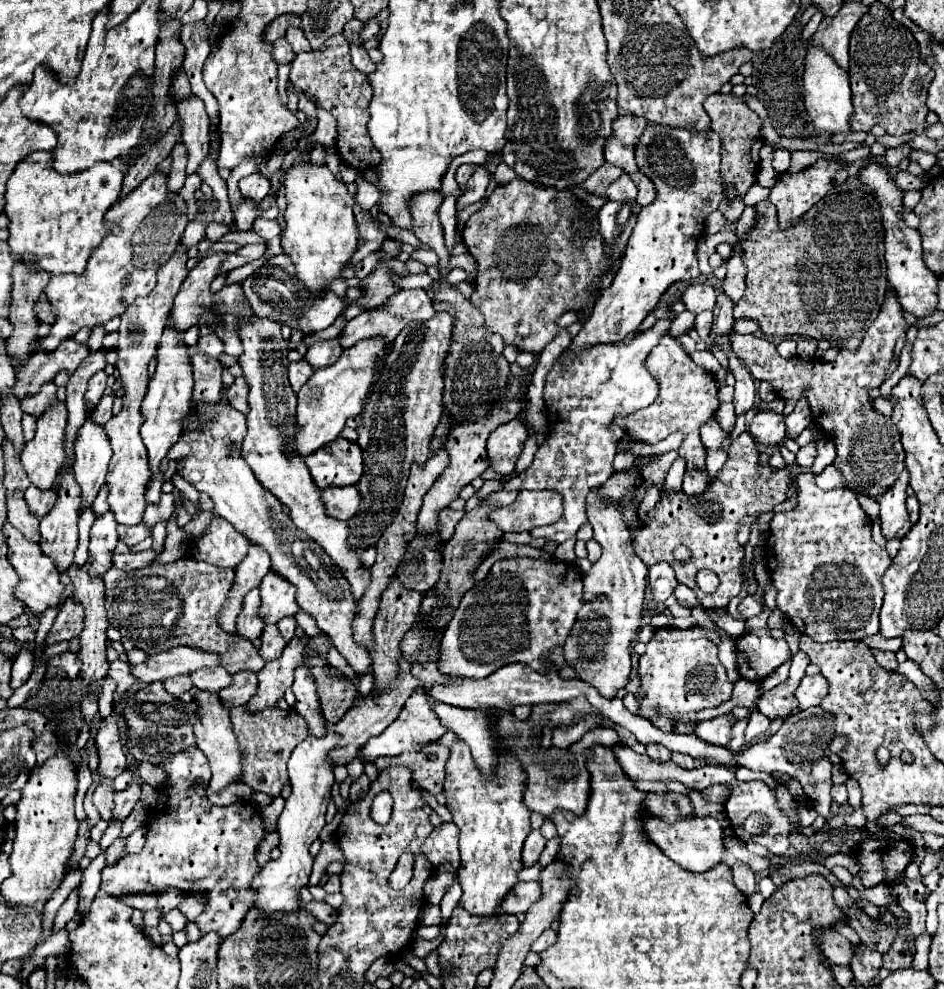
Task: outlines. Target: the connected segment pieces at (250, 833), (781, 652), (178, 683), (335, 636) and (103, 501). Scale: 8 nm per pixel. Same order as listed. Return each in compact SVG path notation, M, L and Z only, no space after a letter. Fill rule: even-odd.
M198 747L170 755L162 767L170 777L168 791L174 795L174 801L166 799L164 807L170 809L170 813L178 809L178 815L164 815L162 823L152 823L150 815L144 849L136 855L124 855L116 865L106 865L102 869L100 889L116 899L120 899L122 893L158 893L168 887L186 893L206 893L206 909L196 919L196 925L202 933L216 931L224 939L240 927L256 897L256 891L252 891L248 883L252 883L252 875L260 869L256 865L256 849L266 837L264 821L248 801L242 801L242 805L218 807L208 801L204 789L188 791L186 787L176 787L176 781L208 779L208 759Z
M768 627L746 631L742 637L738 637L736 667L740 677L748 681L758 683L766 679L790 657L788 643L784 639L774 639Z
M180 675L180 677L174 677L174 679L166 679L166 681L164 681L164 687L166 687L166 691L168 691L170 695L180 697L184 691L192 689L194 685L192 685L190 675Z
M220 403L216 407L204 407L204 419L212 417L214 421L206 427L200 427L190 433L182 433L178 443L170 449L168 459L178 461L178 473L192 483L198 491L204 491L212 497L214 501L214 511L230 521L236 531L244 533L250 543L262 545L270 557L272 557L272 571L288 579L290 583L296 585L296 601L298 605L310 613L320 631L326 633L336 649L344 655L348 665L354 669L358 675L366 675L372 671L372 659L354 641L354 631L352 631L352 619L356 617L356 601L352 597L352 589L348 587L348 581L344 575L336 569L336 565L330 565L330 561L324 555L316 555L316 567L314 565L300 565L290 553L292 543L298 539L298 529L292 523L288 515L282 511L282 503L266 491L256 479L246 461L240 457L240 445L246 435L246 417L238 413L236 409Z
M104 483L104 487L98 491L98 495L96 495L92 507L94 507L96 517L102 515L102 513L106 513L106 511L110 509L110 505L108 505L108 483Z

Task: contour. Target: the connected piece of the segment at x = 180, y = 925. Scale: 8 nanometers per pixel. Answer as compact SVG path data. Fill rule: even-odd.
M172 909L172 911L168 911L168 913L162 913L162 919L172 925L172 931L184 929L184 927L186 927L186 921L188 921L178 909Z

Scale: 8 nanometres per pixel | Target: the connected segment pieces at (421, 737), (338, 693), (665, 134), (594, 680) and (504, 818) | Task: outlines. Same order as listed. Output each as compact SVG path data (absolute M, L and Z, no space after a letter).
M416 687L410 699L400 711L398 719L390 723L384 733L368 739L364 743L364 759L374 761L380 755L400 755L404 751L420 749L428 743L428 713L430 705L426 699L426 691Z
M322 635L318 639L312 639L312 643L316 643L318 653L308 653L308 663L318 683L318 697L322 703L322 713L328 723L338 723L346 715L346 711L352 707L356 687L340 679L334 679L332 675L326 675L322 671L322 665L326 663L326 637Z
M650 123L636 145L636 163L640 171L652 179L658 197L638 213L620 269L616 271L612 285L602 291L602 297L594 305L594 311L580 333L560 355L562 367L574 363L576 355L588 351L588 347L622 341L638 329L668 285L674 281L690 281L700 275L698 259L694 255L696 243L704 235L706 217L718 209L722 199L720 137L714 131L692 135L686 129Z
M594 487L594 491L588 493L586 509L588 521L594 527L594 539L602 545L602 557L584 575L584 599L594 601L598 593L604 593L608 605L580 609L576 625L566 639L564 659L578 671L578 679L594 685L600 695L614 697L616 689L624 687L630 677L630 643L640 629L648 567L634 553L632 533L620 507L604 507L604 503L596 503L596 491L600 489Z
M456 741L450 747L450 759L446 763L446 807L452 813L452 821L460 829L460 871L462 885L460 907L476 917L492 917L500 911L502 899L518 883L518 873L524 869L520 853L526 835L530 833L530 811L522 803L524 771L514 759L504 759L496 779L482 775L472 763L468 745Z

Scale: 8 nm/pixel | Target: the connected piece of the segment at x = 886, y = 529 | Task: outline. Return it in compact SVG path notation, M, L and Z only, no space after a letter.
M902 471L902 477L886 489L876 501L880 503L880 523L882 535L890 537L904 537L910 531L908 511L906 511L906 489L908 489L908 471Z

